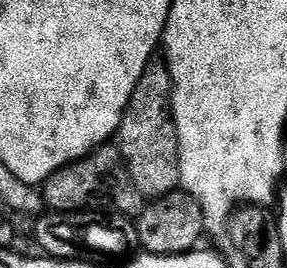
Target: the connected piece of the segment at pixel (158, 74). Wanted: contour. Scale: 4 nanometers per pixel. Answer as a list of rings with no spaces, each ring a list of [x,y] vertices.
[[[165,60],[150,61],[144,75],[140,75],[140,83],[136,83],[136,91],[132,91],[132,99],[116,134],[117,148],[122,151],[122,164],[132,183],[136,183],[136,187],[148,199],[166,197],[175,192],[182,179],[178,132],[174,126],[172,108],[173,95],[174,84]]]

